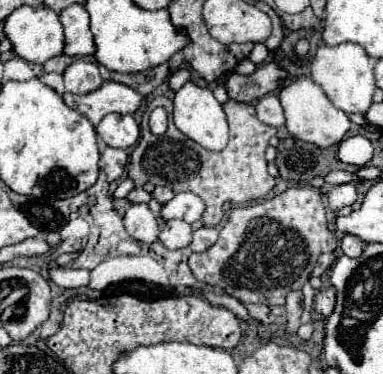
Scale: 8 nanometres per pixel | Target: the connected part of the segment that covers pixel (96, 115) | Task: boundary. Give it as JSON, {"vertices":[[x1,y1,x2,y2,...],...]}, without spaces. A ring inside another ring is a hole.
{"vertices":[[107,81,97,91,91,91,87,95,63,93,63,101,67,107,87,117,93,127,97,127,107,113,119,113,119,115,135,113,141,105,141,95,127,85]]}

